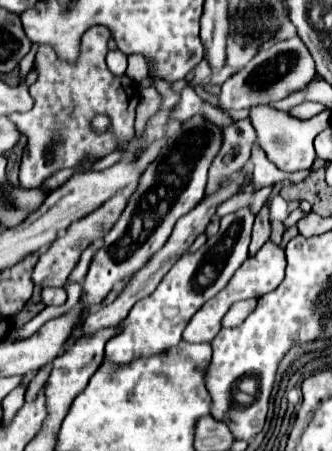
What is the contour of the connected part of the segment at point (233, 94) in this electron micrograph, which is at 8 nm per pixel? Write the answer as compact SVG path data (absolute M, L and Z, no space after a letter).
M299 36L285 42L277 42L271 48L261 50L245 68L241 68L241 72L231 76L221 86L219 108L227 112L227 110L241 110L241 108L281 100L291 92L303 88L313 76L315 76L315 62Z

